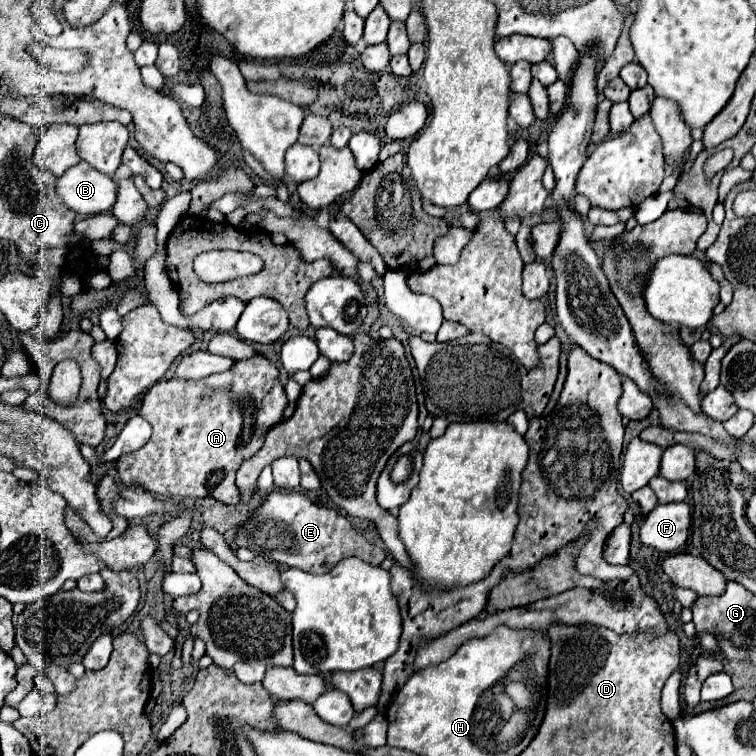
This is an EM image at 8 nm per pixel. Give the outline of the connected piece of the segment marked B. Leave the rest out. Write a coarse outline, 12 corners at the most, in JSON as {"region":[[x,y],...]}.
{"region":[[87,162],[57,178],[73,212],[93,216],[115,204],[117,184]]}

